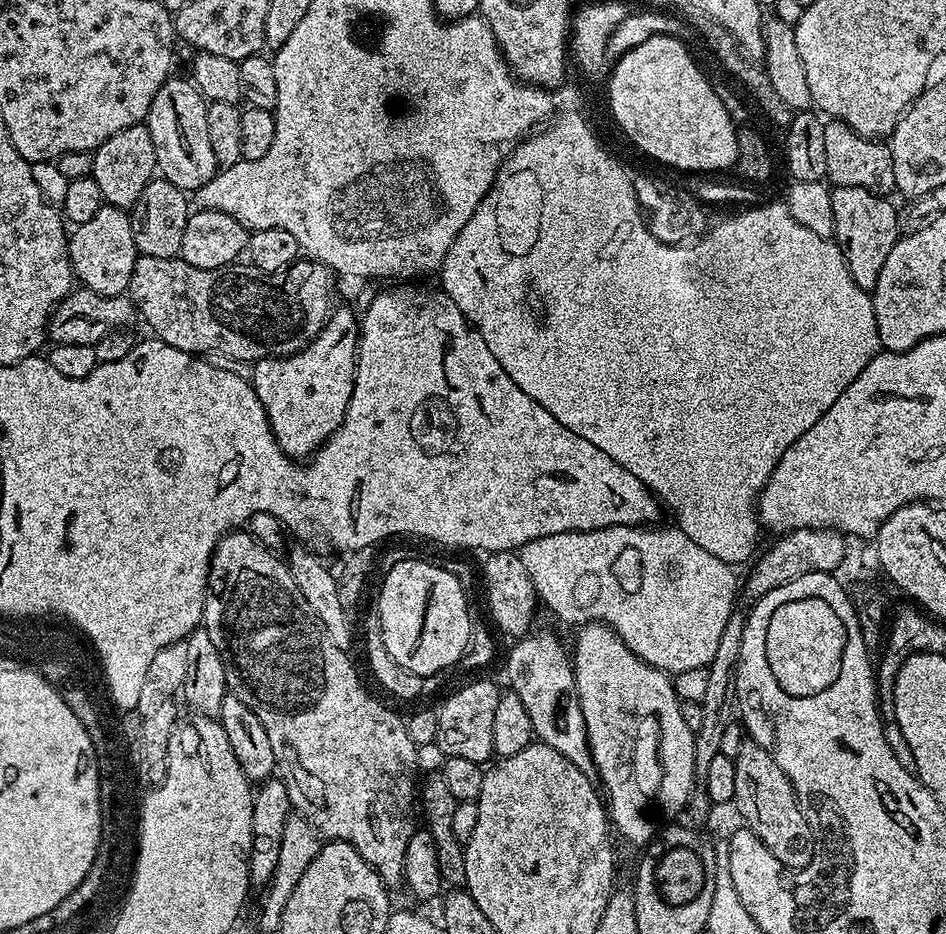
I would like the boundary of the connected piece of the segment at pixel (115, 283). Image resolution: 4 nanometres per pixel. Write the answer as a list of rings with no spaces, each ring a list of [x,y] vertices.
[[[112,204],[100,208],[90,222],[75,225],[68,237],[68,257],[72,263],[73,277],[83,287],[103,296],[123,296],[127,293],[137,255],[131,215]]]

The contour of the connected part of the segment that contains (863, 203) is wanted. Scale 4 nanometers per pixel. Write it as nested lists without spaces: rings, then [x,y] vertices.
[[[856,186],[833,187],[831,193],[834,243],[842,250],[842,258],[848,264],[850,278],[854,278],[858,286],[870,290],[878,282],[878,273],[882,271],[882,262],[886,262],[886,254],[890,254],[898,239],[896,208],[891,204],[891,199],[875,196]]]

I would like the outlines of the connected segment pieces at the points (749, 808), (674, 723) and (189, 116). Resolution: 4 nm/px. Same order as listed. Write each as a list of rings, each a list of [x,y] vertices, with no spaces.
[[[745,738],[734,760],[734,808],[744,819],[743,827],[759,838],[785,870],[799,870],[810,863],[812,831],[802,814],[794,786],[771,751],[751,738]]]
[[[585,624],[577,632],[580,633],[576,636],[576,652],[574,648],[574,671],[578,698],[582,718],[586,718],[586,734],[596,776],[606,797],[610,824],[615,831],[616,828],[620,831],[626,843],[644,846],[657,835],[656,823],[663,816],[676,816],[683,808],[689,807],[694,795],[692,783],[698,780],[694,766],[694,728],[684,717],[685,709],[676,696],[669,673],[642,662],[642,658],[635,656],[630,646],[626,646],[626,642],[622,642],[622,638],[618,638],[616,631],[608,624]]]
[[[169,78],[154,94],[154,102],[146,121],[150,138],[154,138],[154,154],[159,175],[178,186],[186,194],[195,193],[215,176],[218,165],[214,150],[210,150],[210,137],[206,134],[206,110],[204,95],[196,89],[191,79]]]

